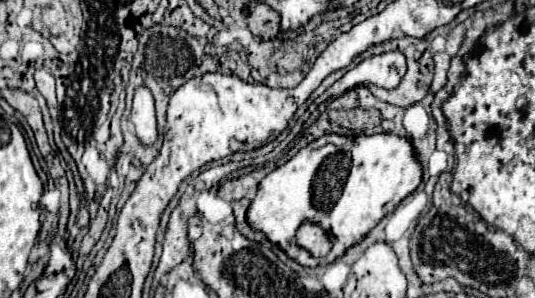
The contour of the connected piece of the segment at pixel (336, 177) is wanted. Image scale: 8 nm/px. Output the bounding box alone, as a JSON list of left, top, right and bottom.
[247,133,423,267]

